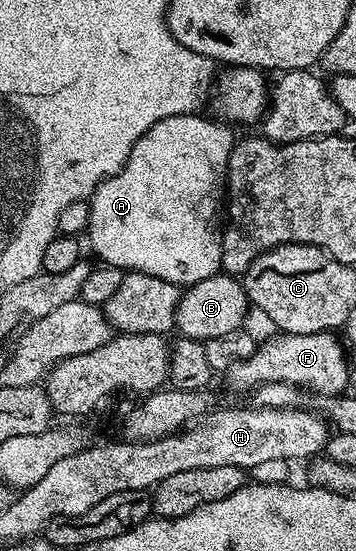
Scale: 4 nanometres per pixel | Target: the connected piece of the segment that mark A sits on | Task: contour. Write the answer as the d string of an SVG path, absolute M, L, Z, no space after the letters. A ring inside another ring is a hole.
M201 113L168 116L132 148L124 168L112 178L104 178L88 201L90 204L90 246L107 266L118 266L123 272L137 272L168 280L180 288L208 280L222 270L222 235L218 205L223 205L226 165L236 141L231 127L219 124Z

